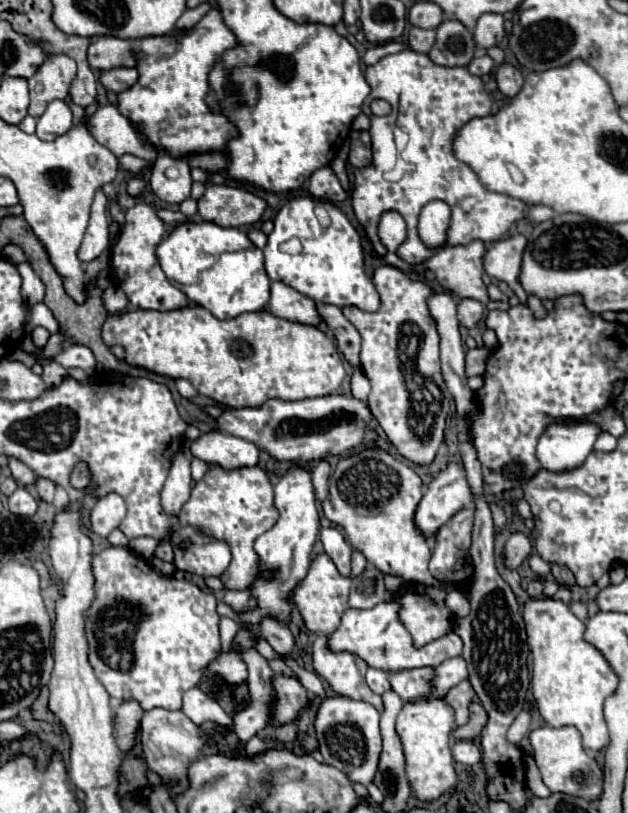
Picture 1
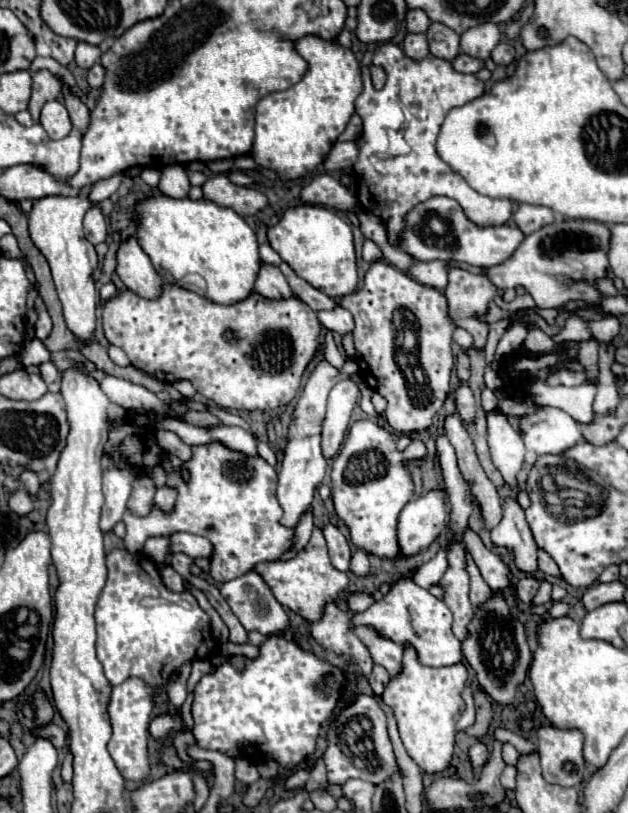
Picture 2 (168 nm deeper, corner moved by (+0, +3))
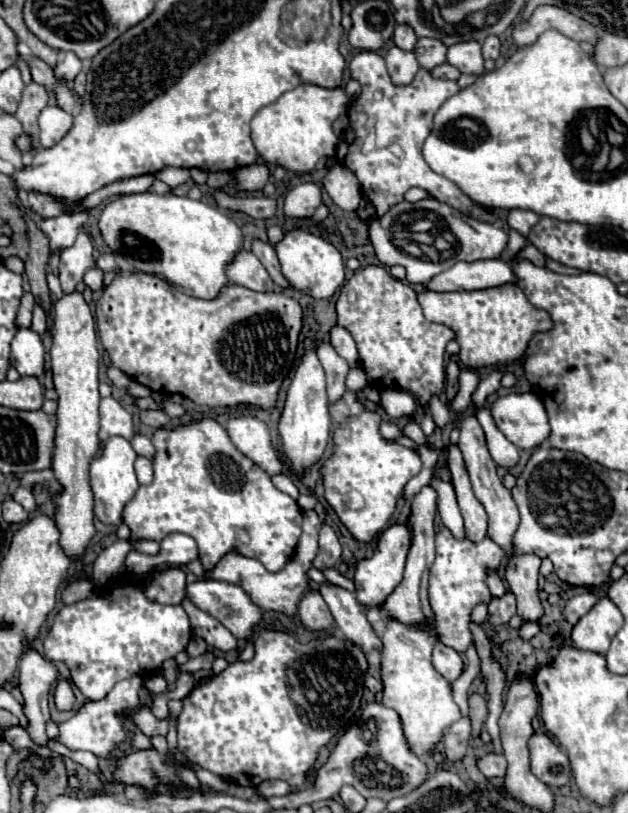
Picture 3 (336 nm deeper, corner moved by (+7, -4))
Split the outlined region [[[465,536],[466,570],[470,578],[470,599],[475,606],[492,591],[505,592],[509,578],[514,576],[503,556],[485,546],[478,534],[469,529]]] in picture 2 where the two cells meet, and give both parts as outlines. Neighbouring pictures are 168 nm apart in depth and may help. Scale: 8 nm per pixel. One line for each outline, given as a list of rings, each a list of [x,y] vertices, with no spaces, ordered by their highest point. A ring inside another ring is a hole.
[[[469,529],[465,536],[465,549],[469,551],[475,564],[479,567],[483,580],[494,591],[505,592],[509,586],[509,578],[514,576],[510,567],[503,562],[503,556],[485,546],[478,534]]]
[[[466,551],[466,570],[470,578],[470,599],[472,604],[476,606],[484,601],[485,598],[488,598],[493,590],[483,580],[479,567],[475,564],[469,551]]]

